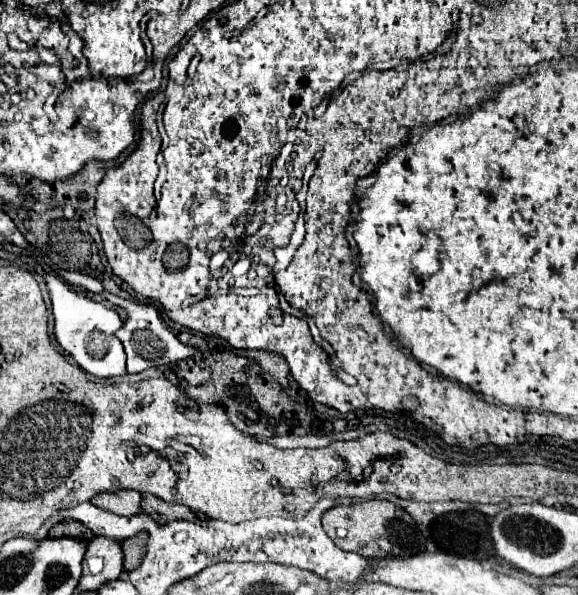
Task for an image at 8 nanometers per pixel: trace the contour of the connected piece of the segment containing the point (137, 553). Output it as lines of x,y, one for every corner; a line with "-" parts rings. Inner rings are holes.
138,534
132,540
122,542
122,552
124,552
124,570
132,572
136,566
140,566
144,558
144,542
148,540
148,534

